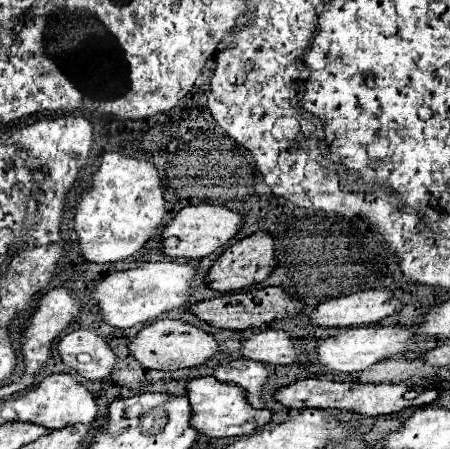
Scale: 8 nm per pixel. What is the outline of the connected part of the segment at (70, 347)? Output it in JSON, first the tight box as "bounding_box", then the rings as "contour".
{"bounding_box":[57,328,117,380],"contour":[[[89,328],[65,334],[57,344],[61,362],[81,374],[85,380],[103,380],[117,364],[117,356],[107,342]]]}

